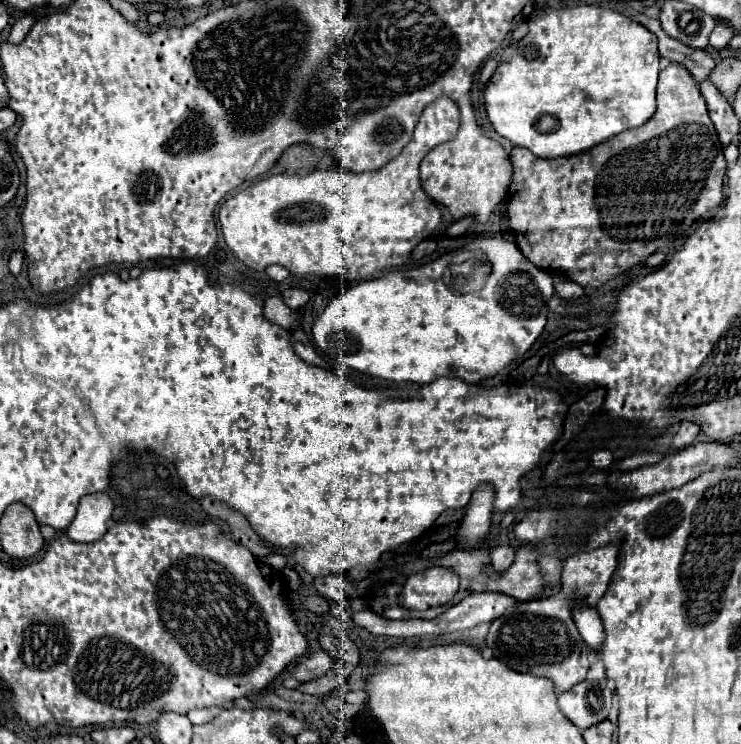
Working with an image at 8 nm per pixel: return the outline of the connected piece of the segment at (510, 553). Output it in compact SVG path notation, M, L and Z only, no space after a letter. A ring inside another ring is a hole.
M499 544L491 550L491 566L497 572L505 572L513 564L513 558L515 558L515 550L511 544Z

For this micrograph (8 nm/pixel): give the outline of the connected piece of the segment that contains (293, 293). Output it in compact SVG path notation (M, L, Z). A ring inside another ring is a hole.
M289 288L289 290L285 290L285 292L281 294L281 298L283 298L283 302L285 302L289 308L301 308L301 306L305 306L305 304L307 304L309 294L307 294L305 290Z

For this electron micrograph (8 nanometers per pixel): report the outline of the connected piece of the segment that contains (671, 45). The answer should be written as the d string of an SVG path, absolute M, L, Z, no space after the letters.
M643 16L643 24L659 38L659 54L661 56L669 58L671 62L685 66L697 82L703 82L711 74L711 70L715 68L715 60L707 50L691 48L691 46L681 44L679 40L673 40L671 36L667 36L663 32L657 18L645 18Z

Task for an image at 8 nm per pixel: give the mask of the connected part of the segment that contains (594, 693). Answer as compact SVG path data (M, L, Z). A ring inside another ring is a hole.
M583 680L557 700L559 710L579 728L591 728L605 720L611 710L611 696L605 680Z

